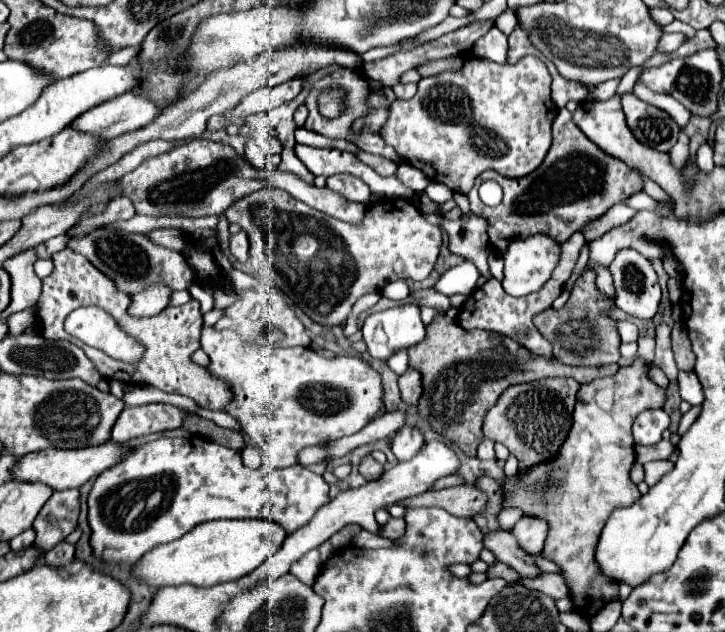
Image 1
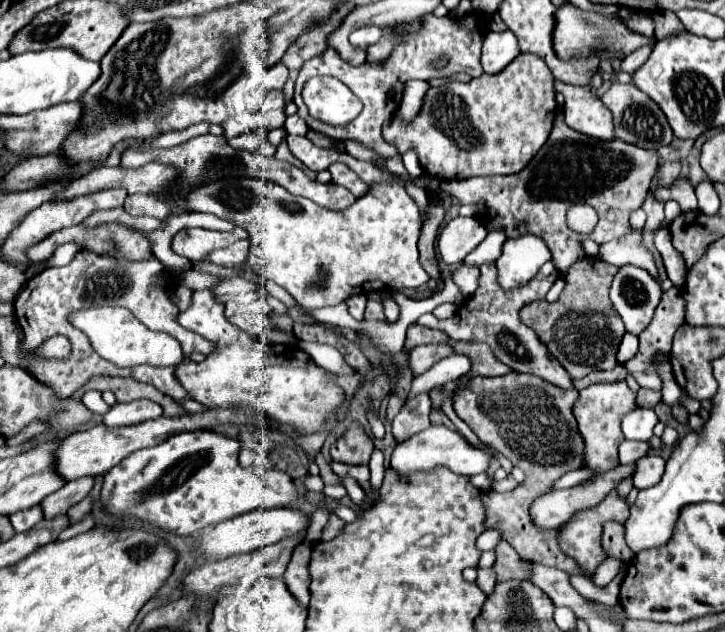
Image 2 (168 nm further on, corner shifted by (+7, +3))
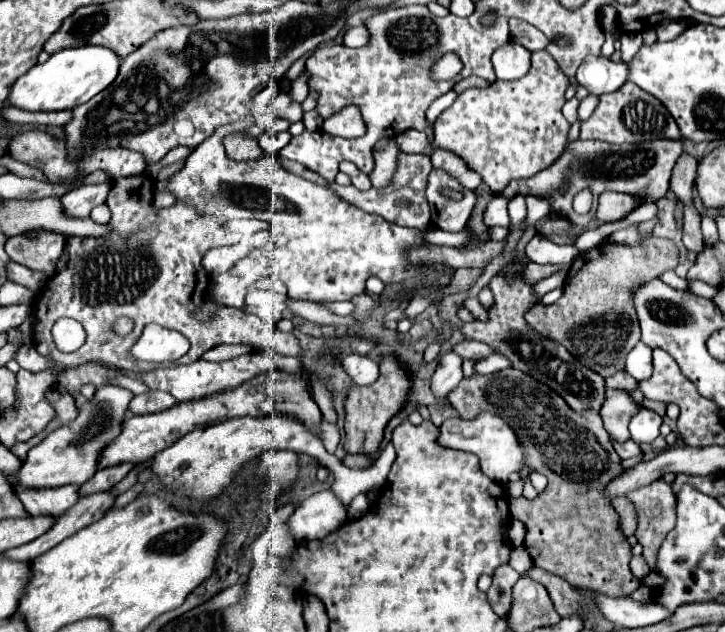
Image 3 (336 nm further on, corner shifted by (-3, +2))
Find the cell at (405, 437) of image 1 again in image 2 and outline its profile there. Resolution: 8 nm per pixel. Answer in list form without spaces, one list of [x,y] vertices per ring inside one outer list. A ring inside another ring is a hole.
[[[421,393],[415,399],[411,399],[399,415],[393,419],[391,433],[397,443],[413,437],[415,433],[421,433],[423,429],[429,427],[429,411],[431,411],[431,401],[429,393]]]

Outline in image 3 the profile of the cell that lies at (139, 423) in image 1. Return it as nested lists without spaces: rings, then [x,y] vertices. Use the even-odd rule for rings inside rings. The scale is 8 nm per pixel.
[[[147,390],[145,394],[139,394],[131,400],[129,410],[133,414],[153,414],[153,412],[167,410],[175,404],[177,404],[177,400],[171,394],[161,392],[161,390]]]

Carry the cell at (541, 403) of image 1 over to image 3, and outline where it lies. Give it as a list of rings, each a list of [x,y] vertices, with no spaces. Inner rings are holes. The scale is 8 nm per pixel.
[[[517,368],[463,378],[457,388],[451,390],[447,400],[453,404],[461,418],[475,418],[475,414],[491,410],[493,414],[499,414],[505,422],[511,422],[511,428],[517,430],[519,440],[523,442],[523,450],[527,450],[527,466],[547,476],[549,486],[535,500],[527,500],[523,496],[509,500],[511,516],[527,526],[525,546],[535,566],[547,570],[549,574],[565,578],[571,586],[583,586],[605,596],[627,596],[637,590],[639,582],[629,570],[631,546],[619,530],[615,510],[611,510],[611,498],[607,496],[607,484],[623,474],[623,466],[621,458],[615,454],[609,442],[609,434],[603,428],[601,416],[595,414],[595,410],[573,412],[563,402],[563,398],[559,398],[559,394],[555,394],[549,386],[535,382],[535,378],[519,372]]]

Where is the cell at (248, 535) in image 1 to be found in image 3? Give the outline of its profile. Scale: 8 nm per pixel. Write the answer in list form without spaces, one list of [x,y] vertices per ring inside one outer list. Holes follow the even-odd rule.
[[[321,490],[321,492],[315,492],[313,496],[305,498],[303,504],[299,508],[295,508],[287,526],[289,526],[289,532],[295,538],[295,542],[311,542],[313,538],[325,538],[327,534],[335,532],[339,526],[343,526],[345,520],[347,520],[347,508],[335,496],[335,492],[333,490]]]

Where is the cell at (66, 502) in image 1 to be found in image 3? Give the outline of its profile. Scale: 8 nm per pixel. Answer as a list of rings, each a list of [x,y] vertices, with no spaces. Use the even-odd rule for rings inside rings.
[[[123,462],[117,466],[109,466],[105,470],[99,470],[89,482],[83,484],[83,494],[93,494],[93,492],[101,492],[107,488],[113,488],[117,482],[121,482],[127,472],[133,468],[131,462]]]

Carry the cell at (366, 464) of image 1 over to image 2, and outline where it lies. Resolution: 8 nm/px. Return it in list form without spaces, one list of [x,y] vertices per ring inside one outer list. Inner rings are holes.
[[[353,423],[347,433],[331,445],[331,457],[337,463],[367,465],[373,451],[373,439],[363,431],[361,425]]]

